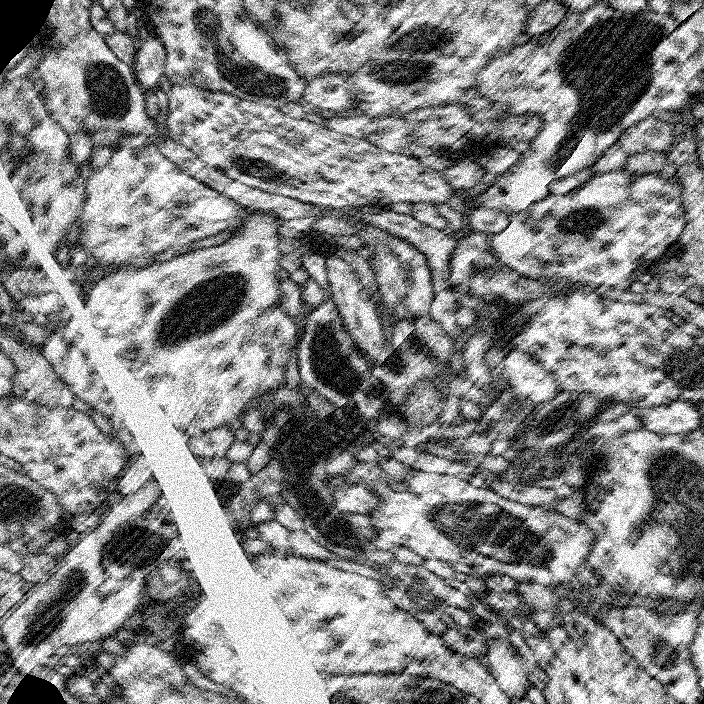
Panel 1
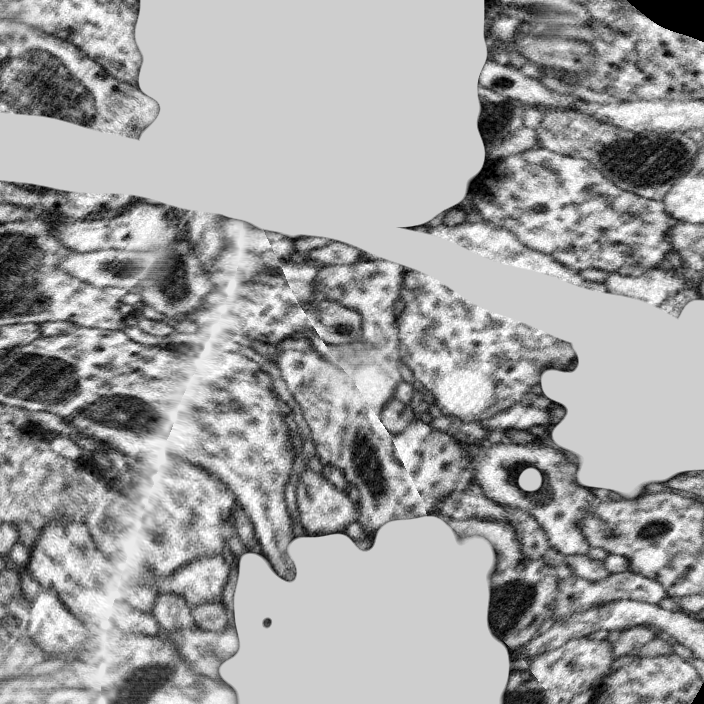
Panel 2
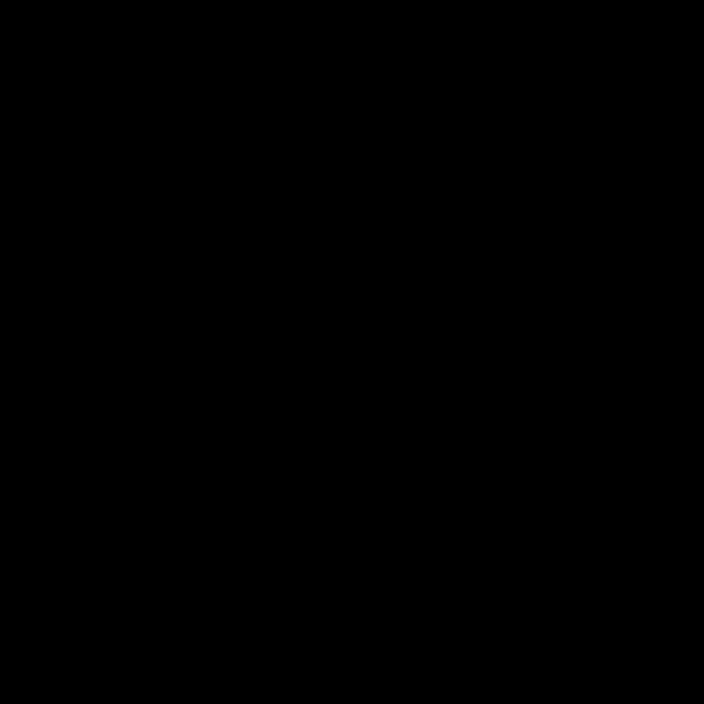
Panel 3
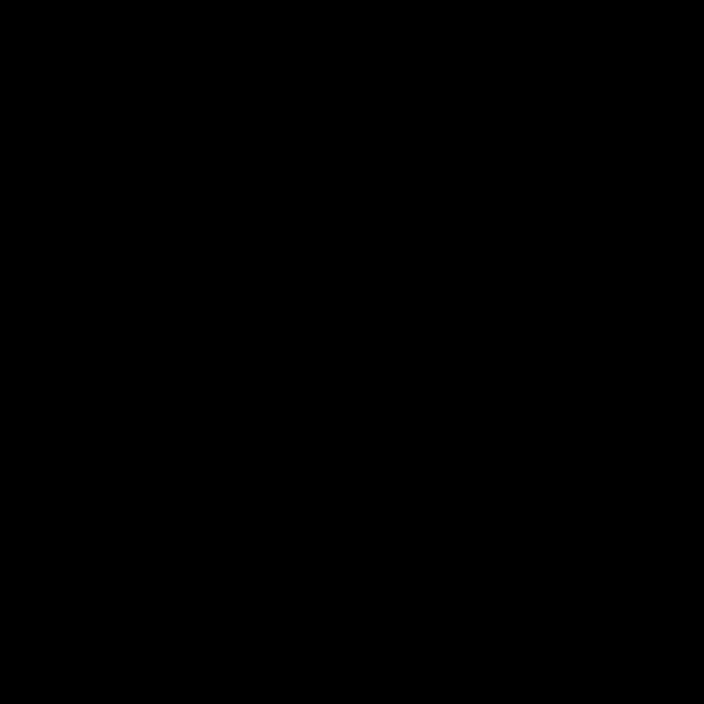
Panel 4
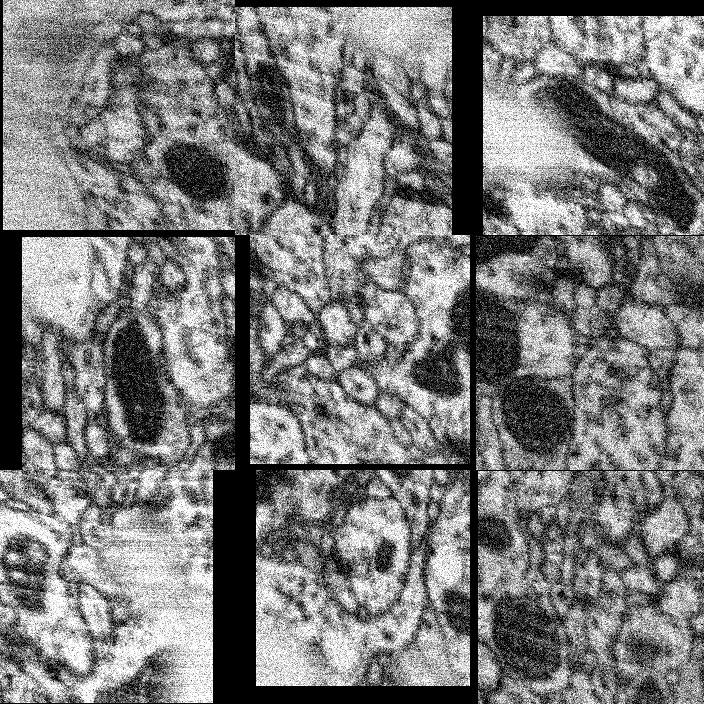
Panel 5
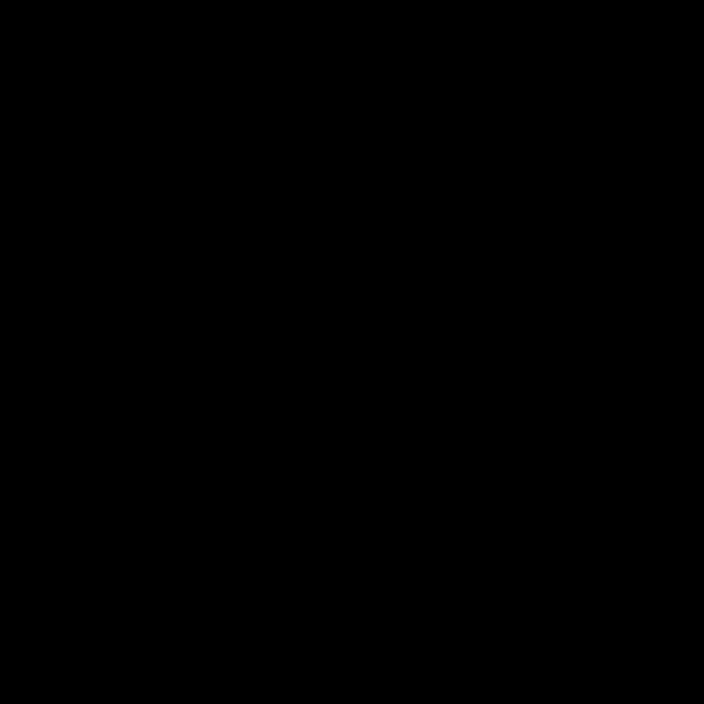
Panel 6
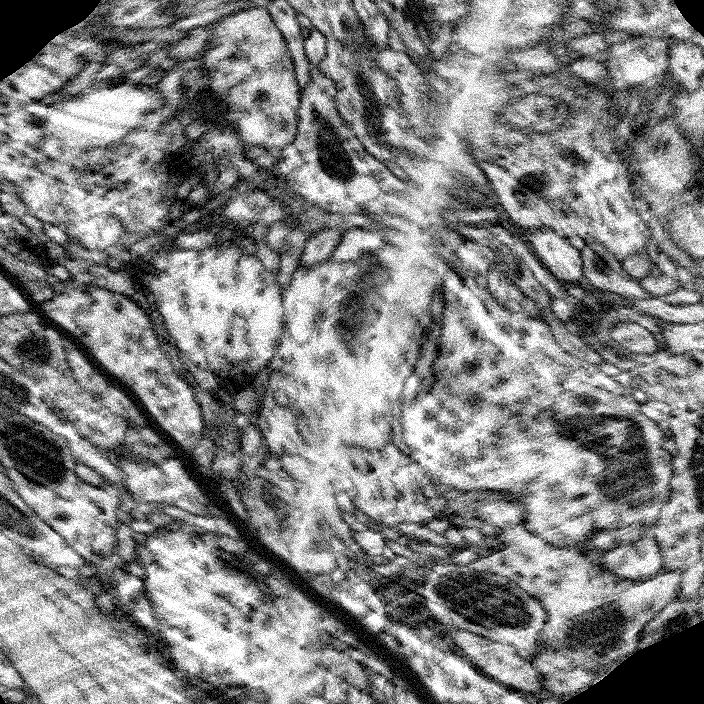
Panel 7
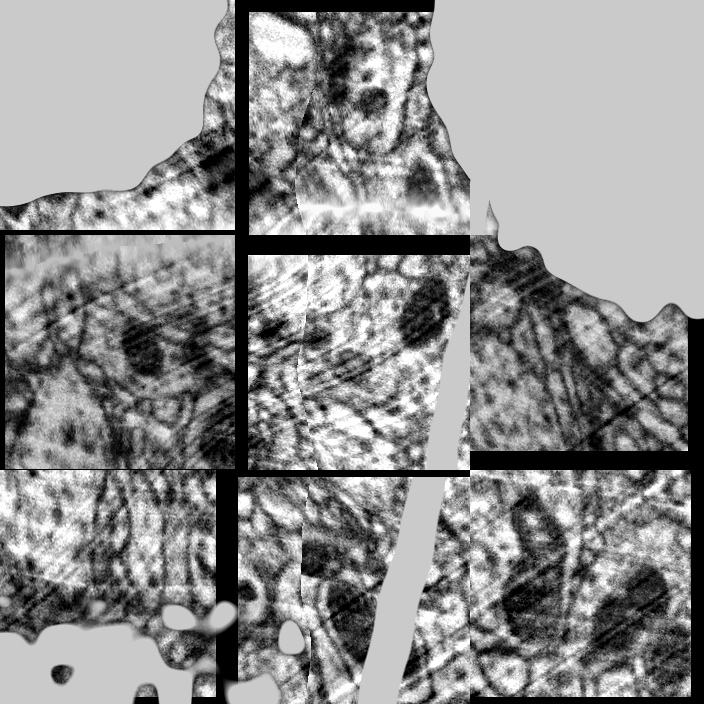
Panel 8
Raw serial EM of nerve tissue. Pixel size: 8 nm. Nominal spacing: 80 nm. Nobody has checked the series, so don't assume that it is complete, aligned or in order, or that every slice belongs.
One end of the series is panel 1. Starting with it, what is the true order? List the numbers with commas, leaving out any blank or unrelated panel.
1, 5, 2, 8, 7

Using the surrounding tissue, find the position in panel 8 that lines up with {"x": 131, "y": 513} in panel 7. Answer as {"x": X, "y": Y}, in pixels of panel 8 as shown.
{"x": 66, "y": 349}

